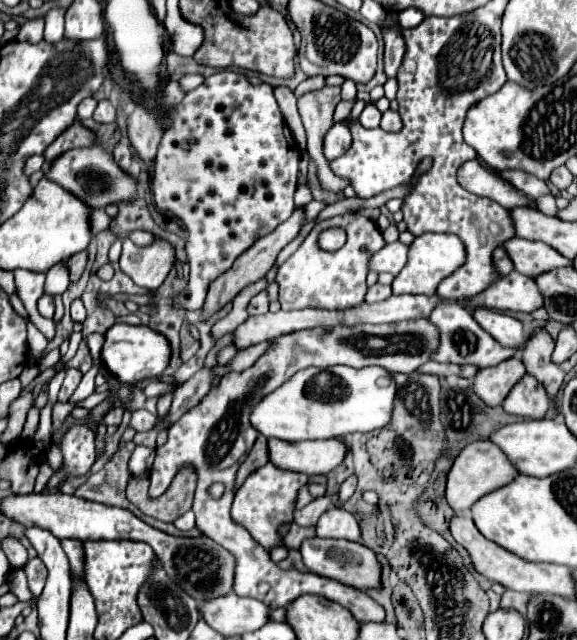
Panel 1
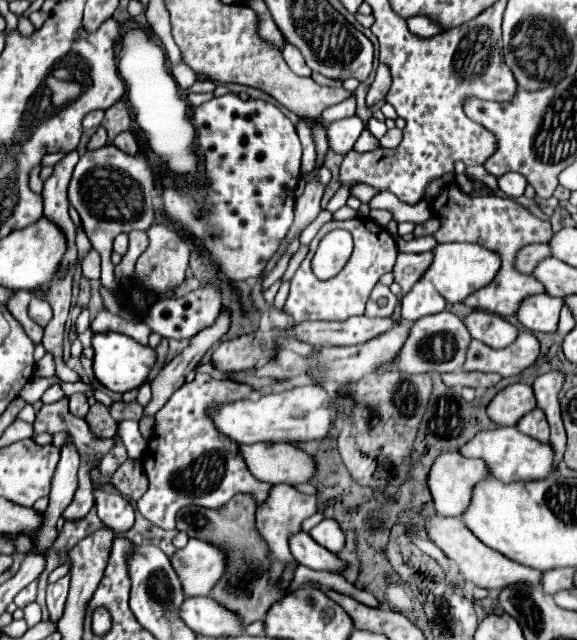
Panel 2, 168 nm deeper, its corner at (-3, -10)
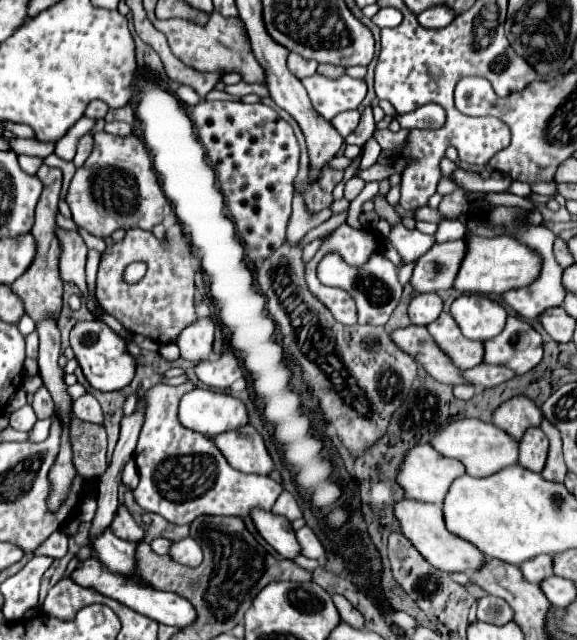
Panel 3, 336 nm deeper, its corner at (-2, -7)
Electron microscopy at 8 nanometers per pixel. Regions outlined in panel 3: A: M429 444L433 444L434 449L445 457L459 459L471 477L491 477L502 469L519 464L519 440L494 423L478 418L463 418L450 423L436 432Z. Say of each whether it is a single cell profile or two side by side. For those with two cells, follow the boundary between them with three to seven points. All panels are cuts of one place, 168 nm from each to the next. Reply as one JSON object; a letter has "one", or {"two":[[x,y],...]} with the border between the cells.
{"A":"one"}

